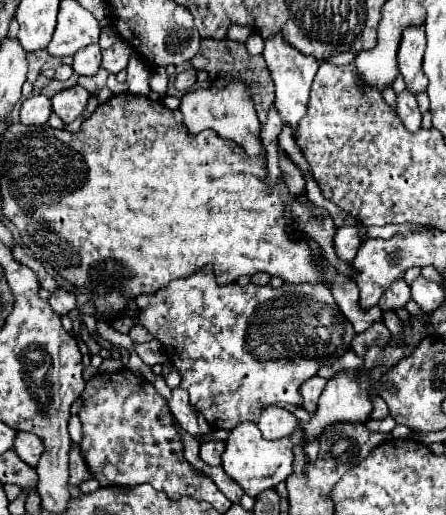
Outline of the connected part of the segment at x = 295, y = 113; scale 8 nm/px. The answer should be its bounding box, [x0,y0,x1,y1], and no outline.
[262,34,318,130]

